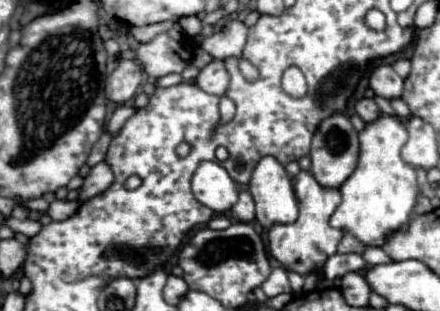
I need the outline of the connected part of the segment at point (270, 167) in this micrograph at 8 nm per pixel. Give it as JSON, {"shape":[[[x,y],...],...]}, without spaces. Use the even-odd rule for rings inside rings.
{"shape":[[[262,158],[250,180],[250,194],[256,202],[256,220],[270,228],[274,224],[290,224],[298,216],[298,204],[284,166],[272,158]]]}

